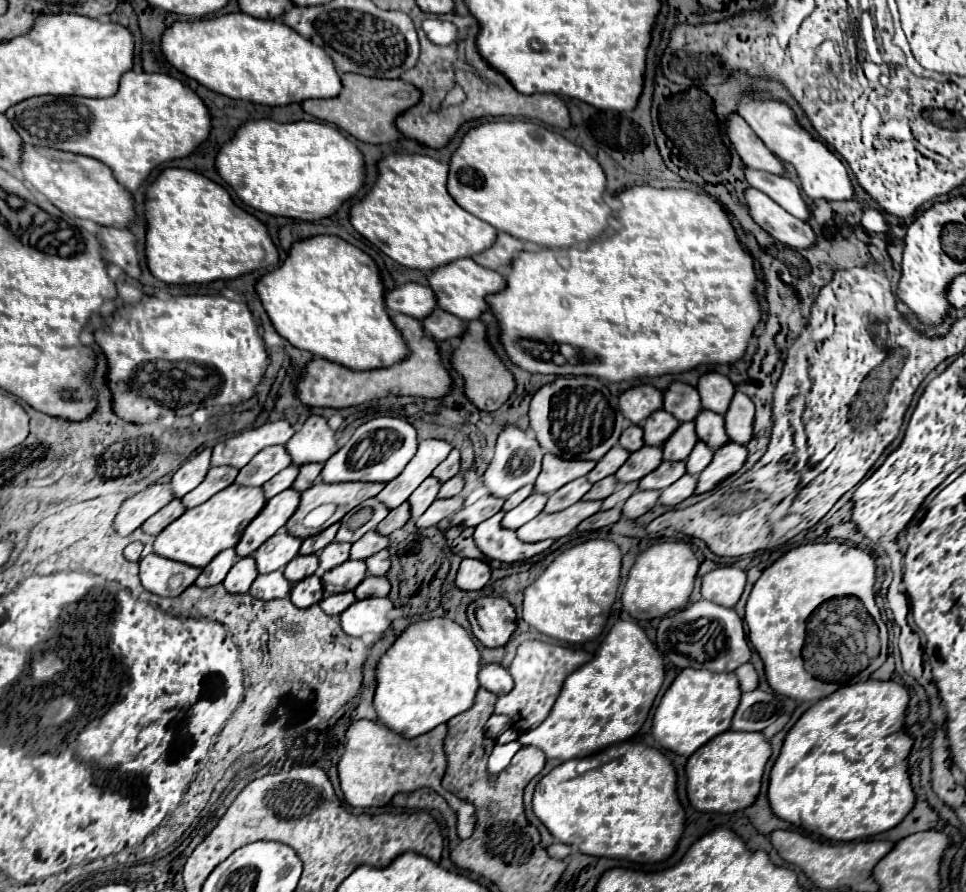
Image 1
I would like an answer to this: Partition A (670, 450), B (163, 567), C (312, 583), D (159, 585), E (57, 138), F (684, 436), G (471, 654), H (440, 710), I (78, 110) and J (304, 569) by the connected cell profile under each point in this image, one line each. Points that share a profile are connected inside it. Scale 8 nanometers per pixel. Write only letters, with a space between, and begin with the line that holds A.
A F
B D
C
E I
G H
J

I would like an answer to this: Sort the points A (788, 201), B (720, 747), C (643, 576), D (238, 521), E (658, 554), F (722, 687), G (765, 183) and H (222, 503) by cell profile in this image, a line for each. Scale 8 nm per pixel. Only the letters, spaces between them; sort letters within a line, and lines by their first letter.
A G
B
C E
D H
F

